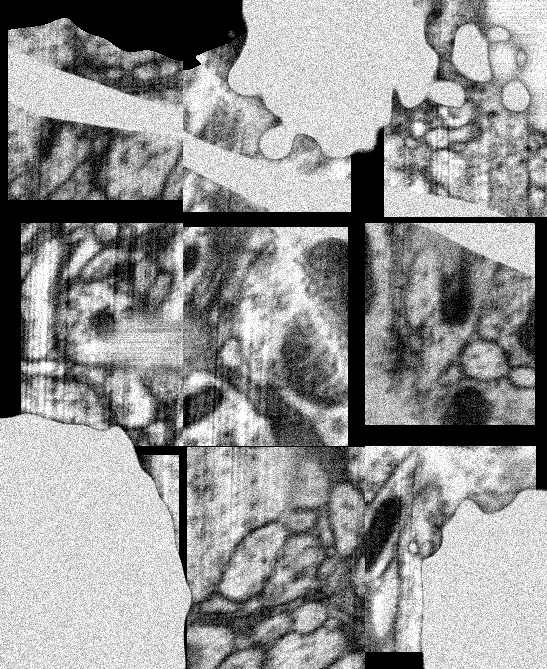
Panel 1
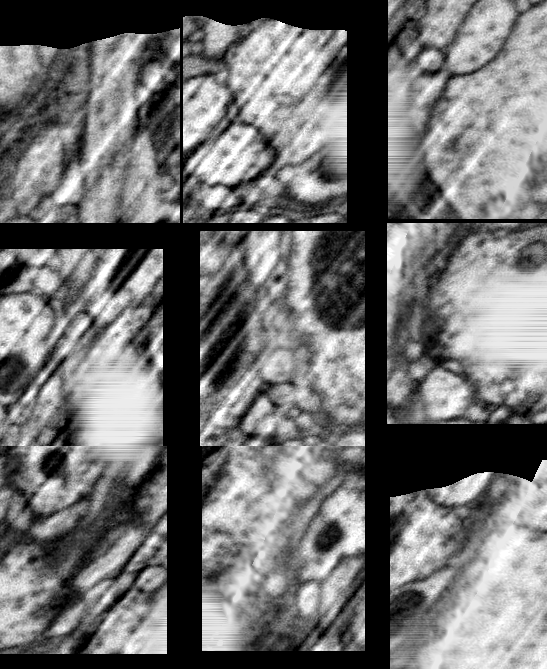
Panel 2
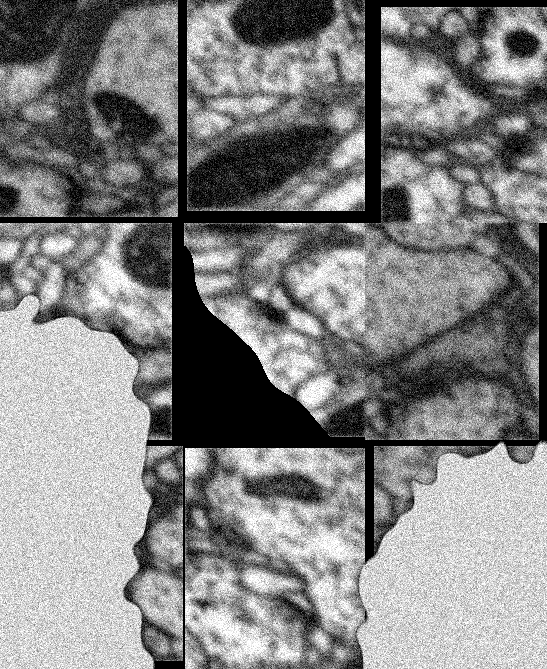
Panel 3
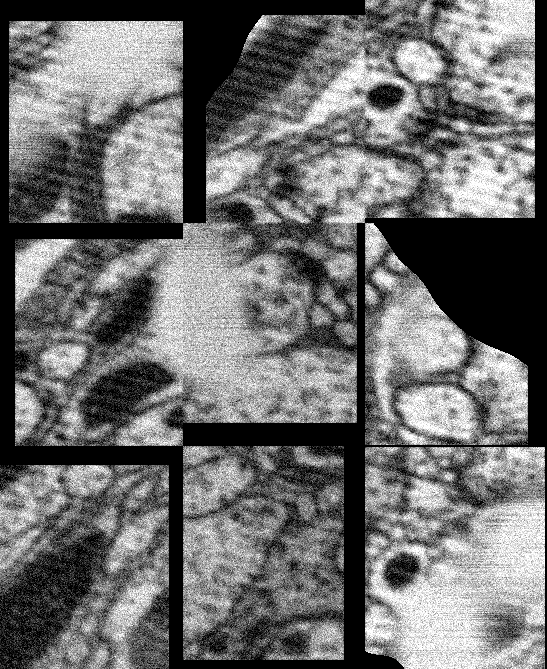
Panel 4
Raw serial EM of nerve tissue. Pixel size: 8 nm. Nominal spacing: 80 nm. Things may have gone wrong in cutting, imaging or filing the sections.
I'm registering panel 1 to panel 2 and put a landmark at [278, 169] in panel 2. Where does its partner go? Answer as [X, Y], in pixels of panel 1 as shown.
[242, 656]

